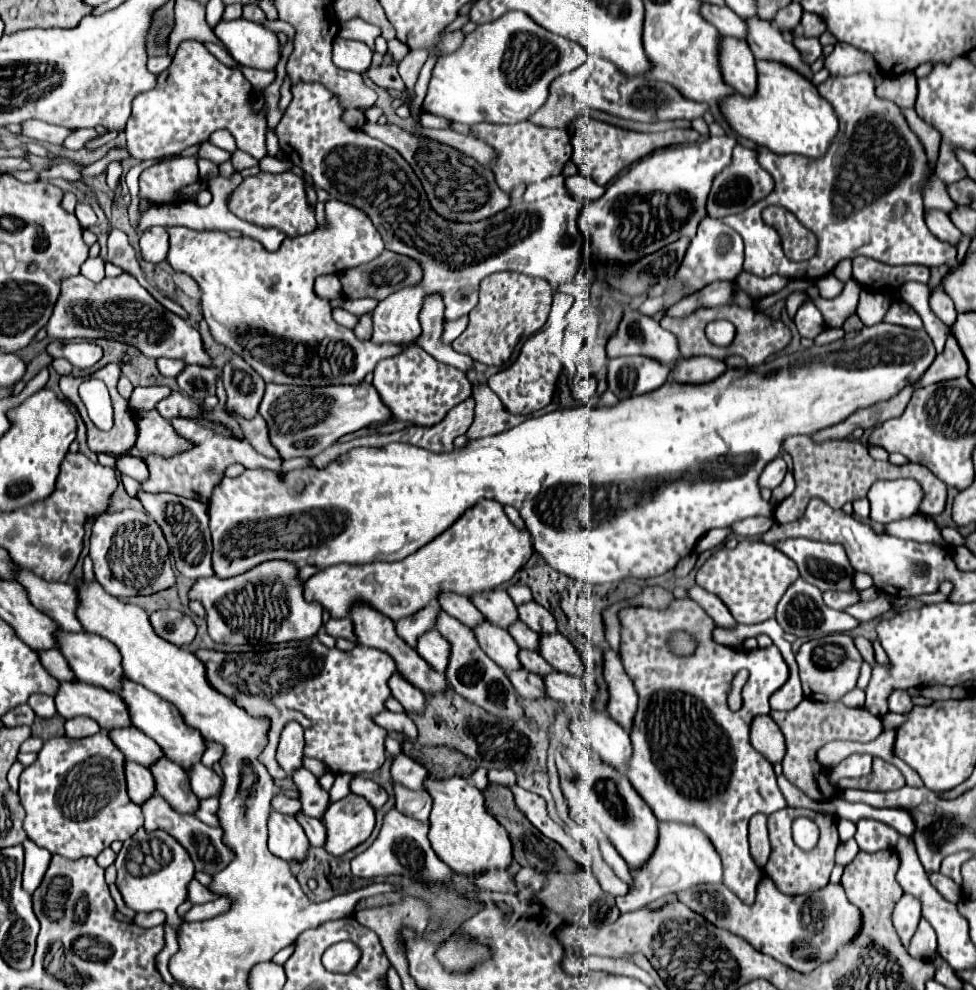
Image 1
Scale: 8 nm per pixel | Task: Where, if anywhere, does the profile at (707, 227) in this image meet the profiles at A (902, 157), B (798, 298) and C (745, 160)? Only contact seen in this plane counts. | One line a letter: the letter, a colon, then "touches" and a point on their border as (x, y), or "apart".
A: touches (740, 237)
B: apart
C: touches (714, 217)

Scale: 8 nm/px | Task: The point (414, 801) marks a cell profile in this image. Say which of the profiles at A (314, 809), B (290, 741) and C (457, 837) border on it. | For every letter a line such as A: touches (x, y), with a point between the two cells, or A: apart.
A: apart
B: apart
C: touches (431, 805)

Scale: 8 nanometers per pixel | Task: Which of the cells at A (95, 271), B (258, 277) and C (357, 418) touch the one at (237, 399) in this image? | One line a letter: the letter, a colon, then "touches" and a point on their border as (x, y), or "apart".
A: apart
B: touches (248, 364)
C: touches (262, 398)

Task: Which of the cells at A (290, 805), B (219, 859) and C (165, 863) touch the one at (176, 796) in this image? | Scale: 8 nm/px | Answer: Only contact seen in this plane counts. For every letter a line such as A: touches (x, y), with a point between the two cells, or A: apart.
A: apart
B: touches (171, 805)
C: apart

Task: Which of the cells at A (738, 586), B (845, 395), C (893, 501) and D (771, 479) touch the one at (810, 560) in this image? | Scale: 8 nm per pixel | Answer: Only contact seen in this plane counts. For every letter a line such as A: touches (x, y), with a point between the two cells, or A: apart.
A: touches (788, 557)
B: apart
C: apart
D: apart

